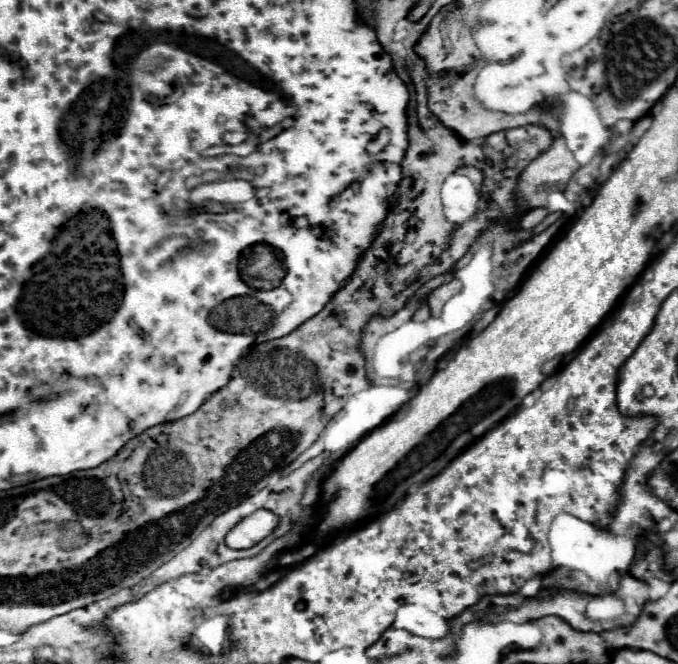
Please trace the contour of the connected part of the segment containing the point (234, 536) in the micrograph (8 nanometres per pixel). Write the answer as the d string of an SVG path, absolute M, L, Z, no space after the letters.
M258 509L252 515L240 519L228 531L224 543L232 549L248 549L254 543L258 543L260 539L264 539L266 535L270 535L276 525L278 525L278 517L272 511Z

